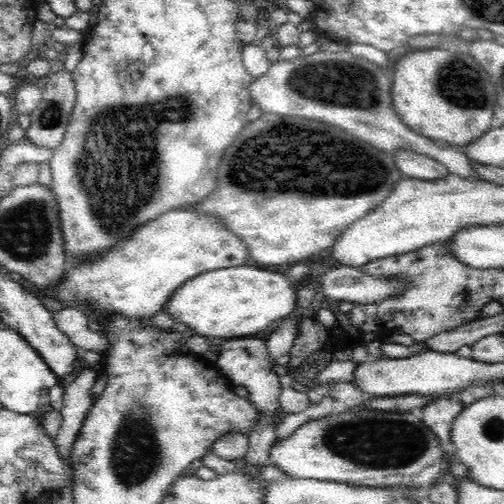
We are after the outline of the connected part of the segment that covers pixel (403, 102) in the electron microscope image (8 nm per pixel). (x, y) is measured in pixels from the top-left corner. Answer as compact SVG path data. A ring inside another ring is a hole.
M439 47L408 49L393 58L390 74L393 80L391 97L394 110L403 123L414 132L427 136L434 142L441 141L442 144L463 149L492 128L490 122L497 104L496 85L492 83L488 72L484 71L465 47L455 50Z

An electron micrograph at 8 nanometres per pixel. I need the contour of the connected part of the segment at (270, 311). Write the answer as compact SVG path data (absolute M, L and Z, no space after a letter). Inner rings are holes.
M256 264L219 268L203 272L184 282L164 304L164 312L185 322L196 335L208 336L211 346L220 341L248 337L262 332L276 320L298 308L297 291L290 275L268 271Z

